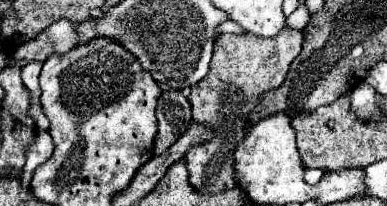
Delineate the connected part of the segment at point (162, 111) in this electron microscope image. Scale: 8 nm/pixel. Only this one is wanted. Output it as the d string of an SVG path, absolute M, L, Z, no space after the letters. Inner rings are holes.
M162 91L156 105L158 133L154 139L154 155L162 155L192 123L190 103L180 91Z

